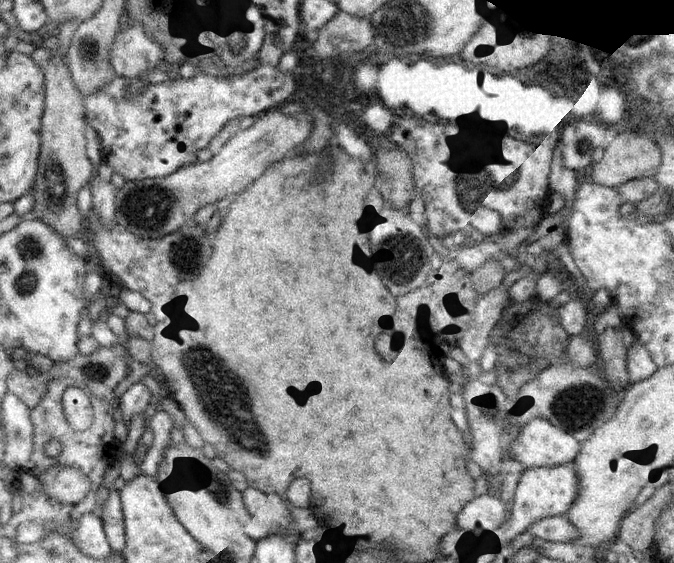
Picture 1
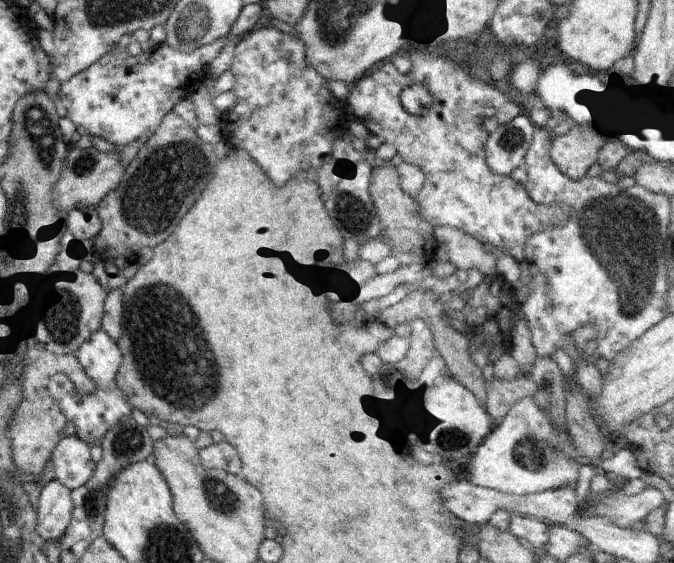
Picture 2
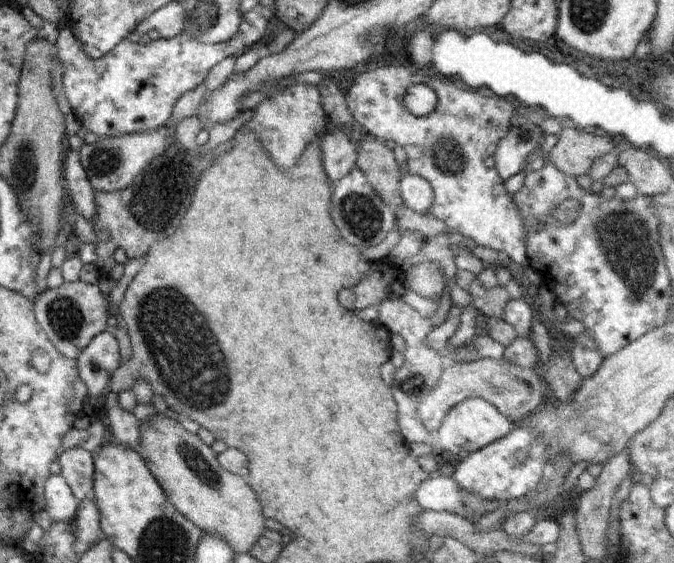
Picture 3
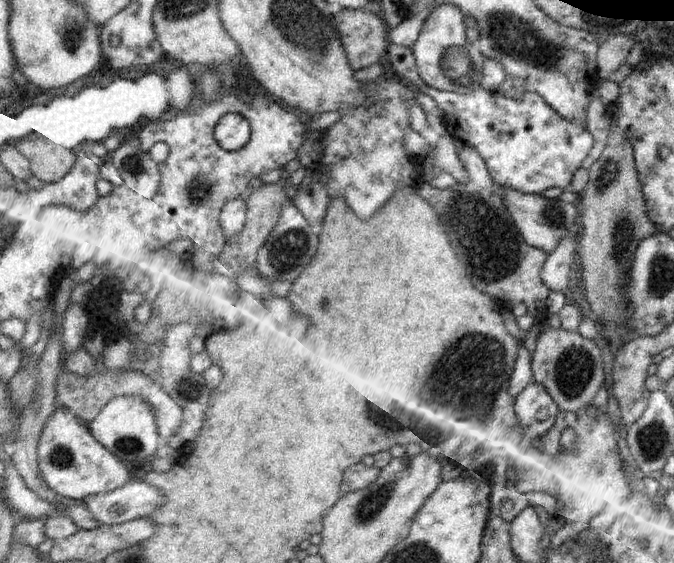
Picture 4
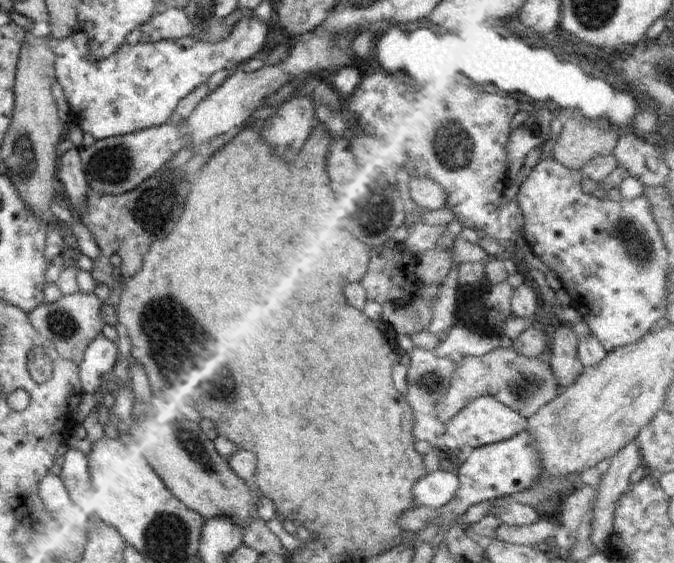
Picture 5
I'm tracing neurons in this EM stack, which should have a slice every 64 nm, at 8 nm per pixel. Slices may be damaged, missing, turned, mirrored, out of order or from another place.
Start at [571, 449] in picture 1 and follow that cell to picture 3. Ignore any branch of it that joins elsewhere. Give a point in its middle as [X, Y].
[474, 424]

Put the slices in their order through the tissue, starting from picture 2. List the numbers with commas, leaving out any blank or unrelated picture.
2, 4, 3, 5, 1

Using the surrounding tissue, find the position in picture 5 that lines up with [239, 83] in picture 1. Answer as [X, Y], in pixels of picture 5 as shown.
[212, 41]

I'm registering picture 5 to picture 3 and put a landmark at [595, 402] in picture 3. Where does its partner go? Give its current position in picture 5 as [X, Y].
[599, 397]

